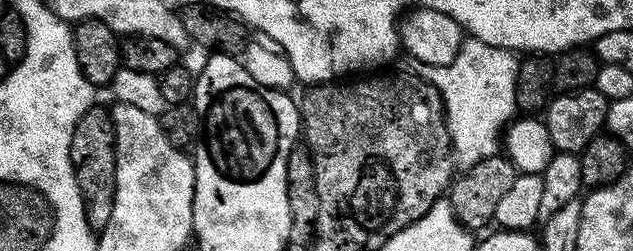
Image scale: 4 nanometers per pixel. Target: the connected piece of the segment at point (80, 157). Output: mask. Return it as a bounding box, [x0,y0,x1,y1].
[70,104,116,232]

